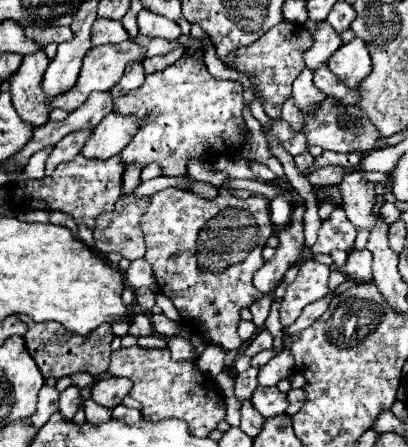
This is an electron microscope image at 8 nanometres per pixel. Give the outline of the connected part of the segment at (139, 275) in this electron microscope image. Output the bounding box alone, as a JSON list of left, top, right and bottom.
[126,259,154,289]

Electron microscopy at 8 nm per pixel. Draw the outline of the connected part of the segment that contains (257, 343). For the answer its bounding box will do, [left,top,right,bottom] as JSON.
[246,329,272,357]

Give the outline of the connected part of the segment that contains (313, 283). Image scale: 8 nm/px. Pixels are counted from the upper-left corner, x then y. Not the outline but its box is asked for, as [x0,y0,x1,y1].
[280,259,330,327]

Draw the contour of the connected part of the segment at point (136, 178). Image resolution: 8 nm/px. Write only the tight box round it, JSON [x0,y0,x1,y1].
[122,165,140,193]

